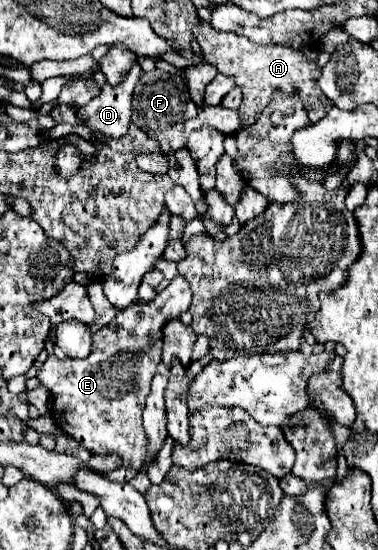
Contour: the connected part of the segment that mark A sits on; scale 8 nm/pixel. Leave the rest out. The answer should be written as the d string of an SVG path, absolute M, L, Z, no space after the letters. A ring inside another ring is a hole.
M204 20L198 24L198 44L200 44L204 60L208 64L214 64L218 68L218 72L230 74L236 78L236 86L244 94L244 102L238 110L240 112L240 128L254 124L256 118L262 114L264 106L272 100L272 94L278 90L286 92L288 96L290 94L300 96L304 108L308 110L310 124L316 124L332 108L330 100L326 100L326 96L322 94L322 90L316 84L320 70L302 52L294 52L292 48L282 48L282 46L258 46L244 36L214 30L210 26L210 22L204 22ZM244 46L252 46L252 54L250 54L250 48L246 48L248 52L244 56Z

